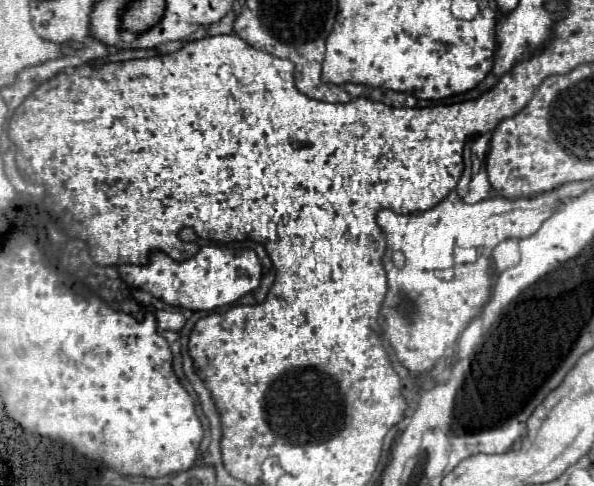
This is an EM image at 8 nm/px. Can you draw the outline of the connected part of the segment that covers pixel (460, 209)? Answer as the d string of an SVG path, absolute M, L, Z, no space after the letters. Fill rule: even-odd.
M451 191L439 205L423 213L397 215L389 209L377 213L377 225L387 239L383 265L389 283L379 325L409 375L421 377L429 373L489 301L493 291L491 253L495 245L509 237L533 235L551 217L555 205L557 201L547 199L547 193L515 201L497 195L467 205ZM459 239L467 239L467 249L457 245Z

